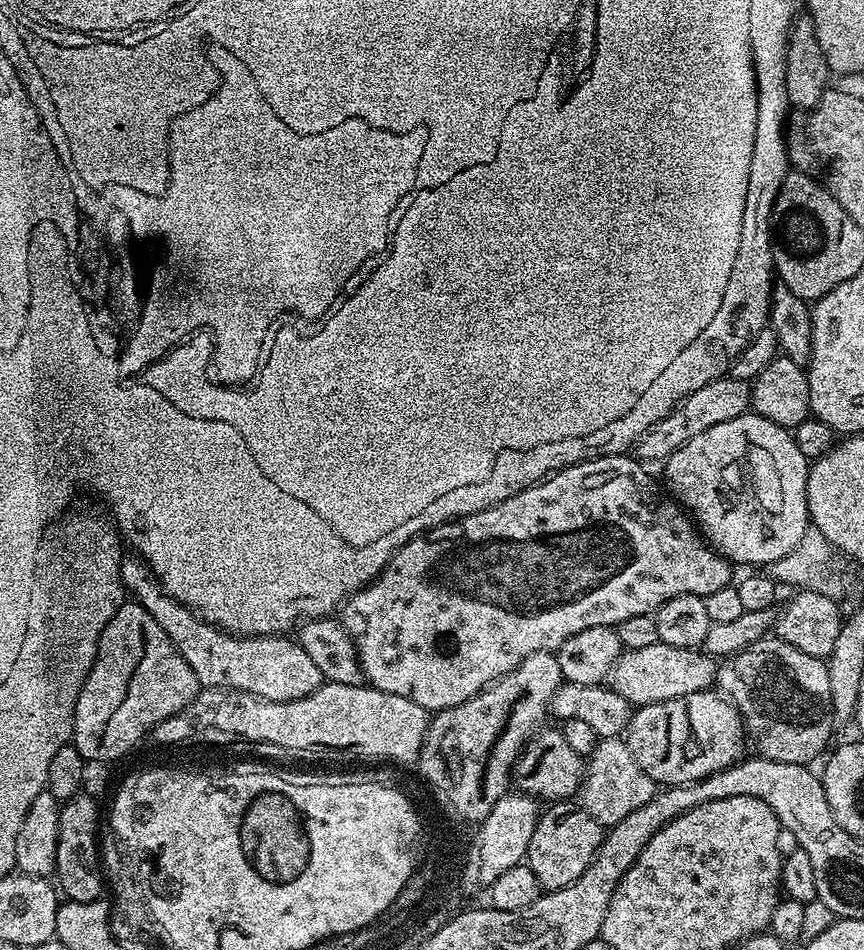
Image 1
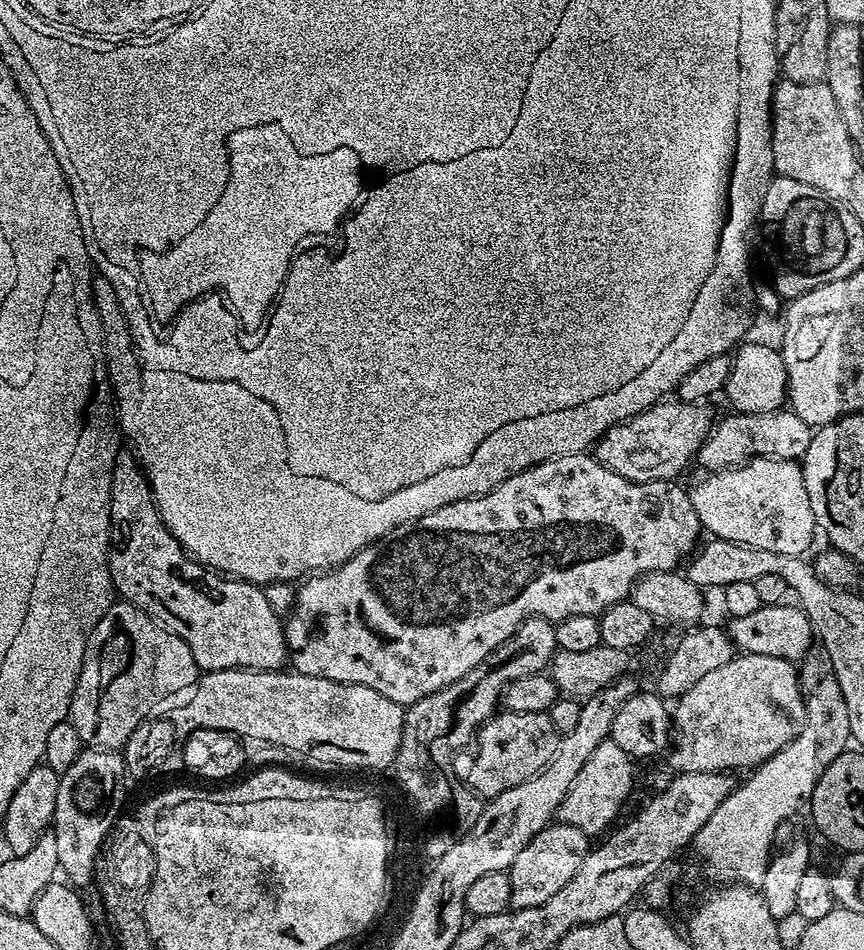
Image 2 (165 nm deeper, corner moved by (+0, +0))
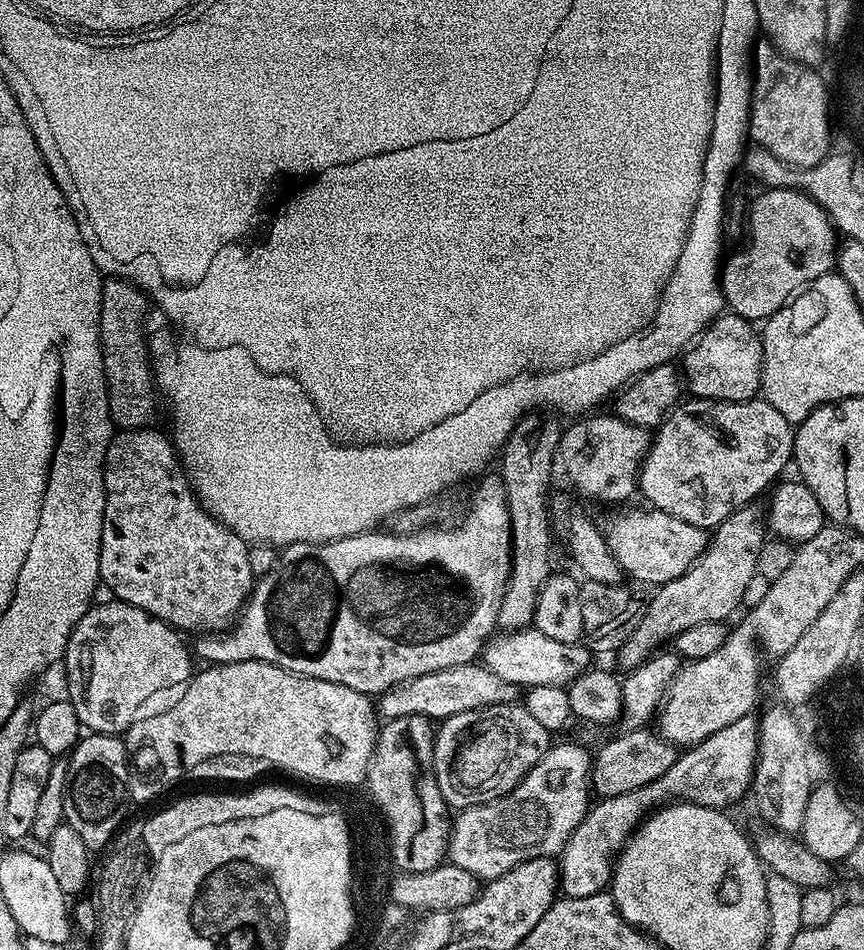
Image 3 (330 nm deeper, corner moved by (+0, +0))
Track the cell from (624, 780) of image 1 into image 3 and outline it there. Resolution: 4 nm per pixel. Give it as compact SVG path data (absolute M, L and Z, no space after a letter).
M556 744L549 747L536 765L528 771L502 798L491 800L485 804L475 804L469 808L459 809L450 824L448 834L447 859L454 866L468 870L481 882L496 880L502 874L514 870L527 860L555 857L564 849L564 844L574 834L574 830L583 822L584 815L590 807L590 777L592 775L593 757L580 744Z

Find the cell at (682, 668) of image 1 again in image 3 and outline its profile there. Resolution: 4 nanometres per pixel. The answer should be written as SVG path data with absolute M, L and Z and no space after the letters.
M535 626L517 628L505 631L503 634L493 635L484 645L482 653L483 664L494 674L498 674L498 678L506 678L506 682L517 685L524 690L534 686L567 686L574 678L578 678L583 672L588 671L593 660L593 653L589 652L583 643L554 642L554 638L546 638L546 634L539 632Z

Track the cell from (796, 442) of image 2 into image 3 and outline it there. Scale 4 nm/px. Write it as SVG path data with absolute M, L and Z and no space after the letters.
M699 398L689 399L689 404L677 406L665 416L664 421L655 429L654 435L651 437L648 445L648 452L644 455L644 462L640 466L640 479L638 481L638 492L642 497L645 496L649 500L647 503L651 505L657 512L665 512L674 518L682 518L682 522L690 522L690 526L698 526L705 530L714 530L725 518L730 514L734 514L738 509L751 505L752 500L759 492L767 493L769 489L777 483L780 471L784 467L789 467L792 460L792 438L794 435L793 425L788 423L786 418L782 418L782 414L778 414L778 410L774 410L774 406L770 406L767 400L757 398L755 400L743 400L742 402L730 402L729 400L706 400Z

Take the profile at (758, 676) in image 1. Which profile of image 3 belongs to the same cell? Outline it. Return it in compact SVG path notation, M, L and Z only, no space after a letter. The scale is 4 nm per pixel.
M647 727L621 731L621 736L606 741L597 752L594 752L590 788L597 797L617 796L630 790L638 790L662 778L662 774L666 774L666 770L674 766L678 755L677 745L669 744L655 731L648 731Z

